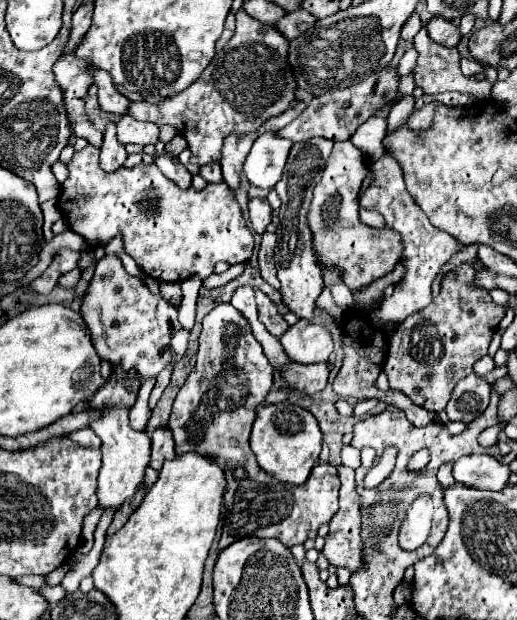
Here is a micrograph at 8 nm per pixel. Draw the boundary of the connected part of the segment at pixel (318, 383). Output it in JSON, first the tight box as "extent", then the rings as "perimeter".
{"extent":[283,362,331,394],"perimeter":[[[329,362],[311,364],[311,366],[293,364],[293,368],[285,368],[283,378],[289,382],[289,386],[297,388],[299,392],[315,394],[315,392],[319,392],[319,390],[323,390],[327,386],[329,372],[331,372]]]}

